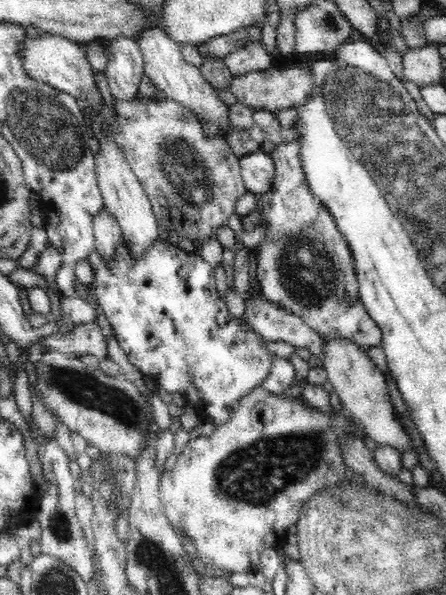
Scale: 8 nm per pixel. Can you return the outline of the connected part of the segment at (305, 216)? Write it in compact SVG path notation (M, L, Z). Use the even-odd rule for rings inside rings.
M295 140L287 144L279 144L270 155L276 168L275 178L271 190L257 198L257 208L262 210L262 221L259 225L268 225L266 237L257 252L261 292L271 303L285 307L287 311L299 316L305 324L313 327L321 338L347 341L356 348L370 352L372 346L379 346L381 343L381 330L368 316L360 301L355 263L347 241L340 236L335 221L328 216L323 205L317 205L309 183L304 180L303 169L300 168L299 162L298 144Z

